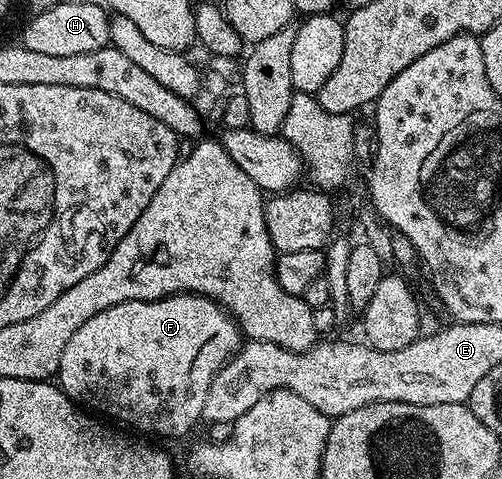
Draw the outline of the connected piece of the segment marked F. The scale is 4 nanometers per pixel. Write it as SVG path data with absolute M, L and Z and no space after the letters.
M173 293L171 297L162 297L159 301L116 303L116 307L108 307L108 311L100 311L100 315L92 315L92 319L88 319L88 323L82 324L77 329L76 335L72 335L72 339L68 339L68 344L64 347L64 355L60 355L56 384L71 401L79 406L85 407L103 418L111 417L114 421L123 421L124 424L139 429L142 432L139 434L149 435L151 438L158 436L182 437L194 424L202 421L204 399L208 395L208 387L212 383L212 379L220 371L220 367L224 367L231 356L238 352L243 341L244 337L239 330L237 321L221 305L217 305L213 299L204 297L200 293Z

